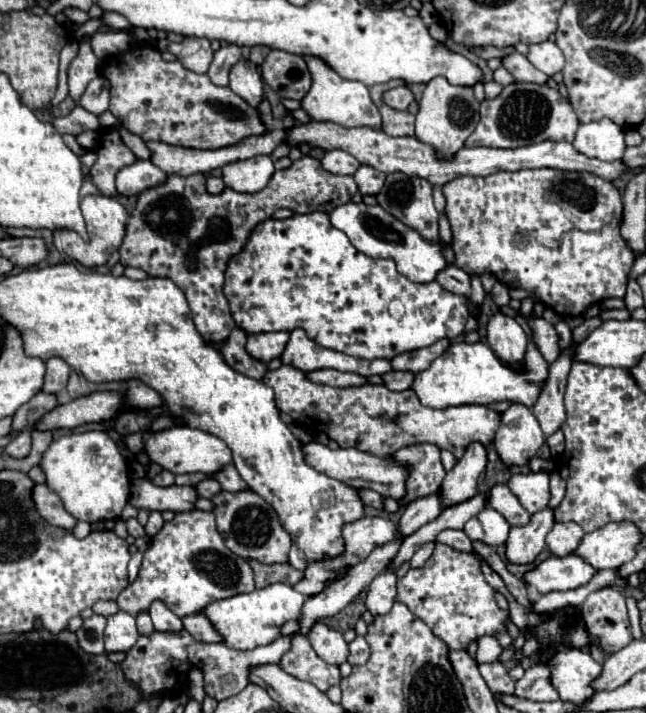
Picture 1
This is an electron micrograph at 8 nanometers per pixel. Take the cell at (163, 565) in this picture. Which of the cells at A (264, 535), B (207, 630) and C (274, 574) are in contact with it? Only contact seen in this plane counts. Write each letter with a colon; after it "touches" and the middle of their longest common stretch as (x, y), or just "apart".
A: touches (224, 541)
B: touches (192, 614)
C: touches (252, 572)

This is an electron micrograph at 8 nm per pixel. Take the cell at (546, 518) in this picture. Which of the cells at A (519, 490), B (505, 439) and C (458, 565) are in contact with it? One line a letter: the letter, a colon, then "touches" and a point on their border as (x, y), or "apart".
A: touches (540, 510)
B: apart
C: apart

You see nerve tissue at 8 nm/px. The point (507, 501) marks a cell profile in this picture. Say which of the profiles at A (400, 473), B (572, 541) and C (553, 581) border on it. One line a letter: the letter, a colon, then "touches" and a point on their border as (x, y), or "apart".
A: apart
B: apart
C: apart

